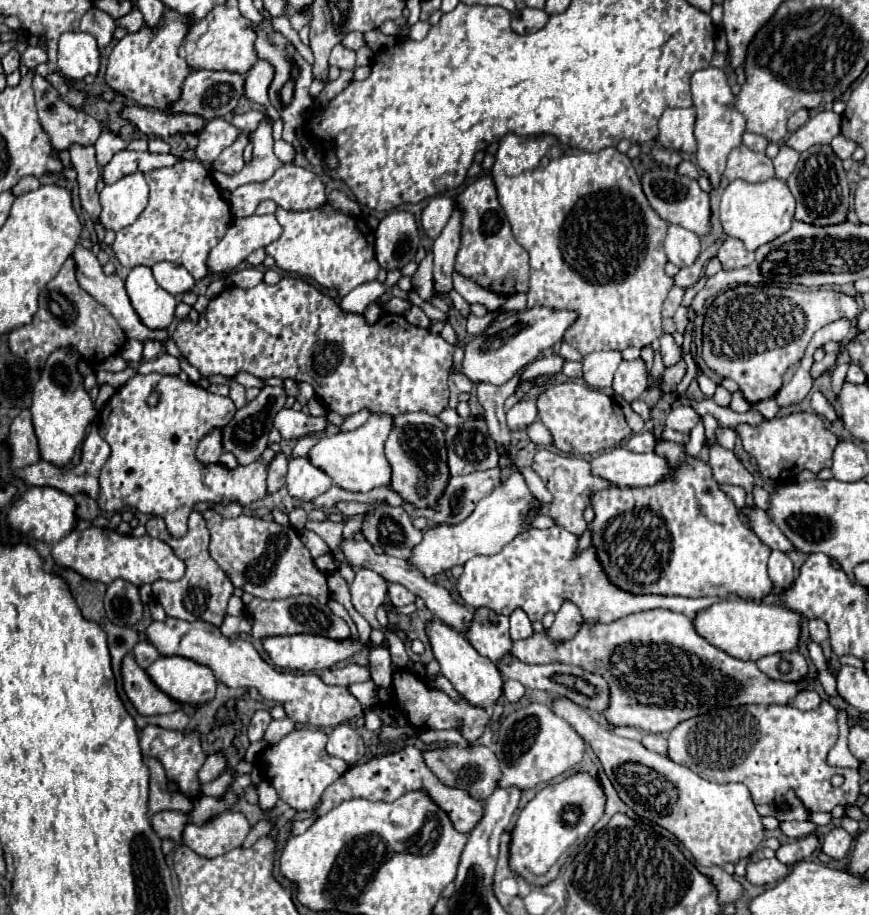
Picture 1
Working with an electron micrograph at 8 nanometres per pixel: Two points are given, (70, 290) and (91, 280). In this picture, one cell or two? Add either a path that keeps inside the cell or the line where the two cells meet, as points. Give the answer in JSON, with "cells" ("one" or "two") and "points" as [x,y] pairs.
{"cells":"two","points":[[72,256],[73,260],[76,260],[76,277],[80,287],[90,293],[98,303],[104,305],[112,313],[127,335],[127,338]]}

